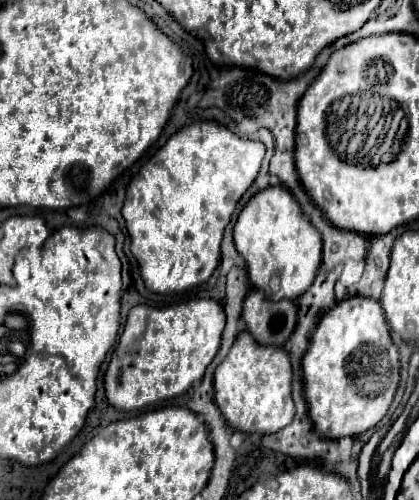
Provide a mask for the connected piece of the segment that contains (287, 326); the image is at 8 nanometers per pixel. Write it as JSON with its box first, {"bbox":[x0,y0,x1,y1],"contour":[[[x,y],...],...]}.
{"bbox":[242,290,298,346],"contour":[[[252,290],[246,296],[242,318],[256,342],[284,346],[296,326],[298,308],[292,300],[272,302],[262,290]]]}

